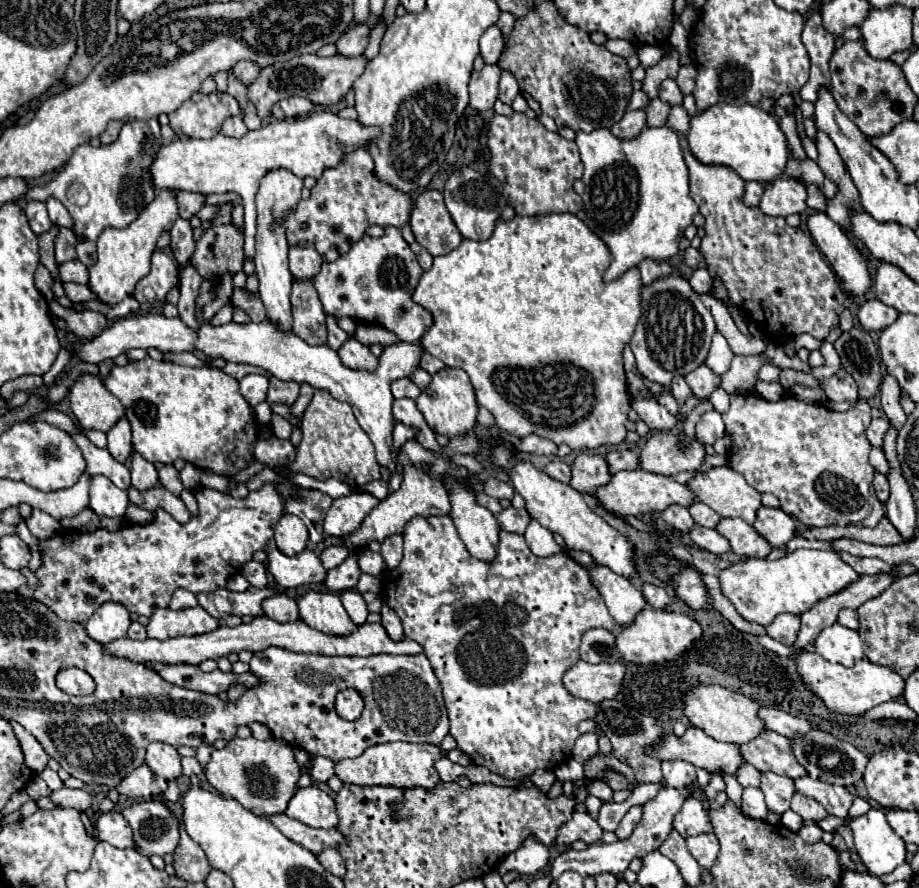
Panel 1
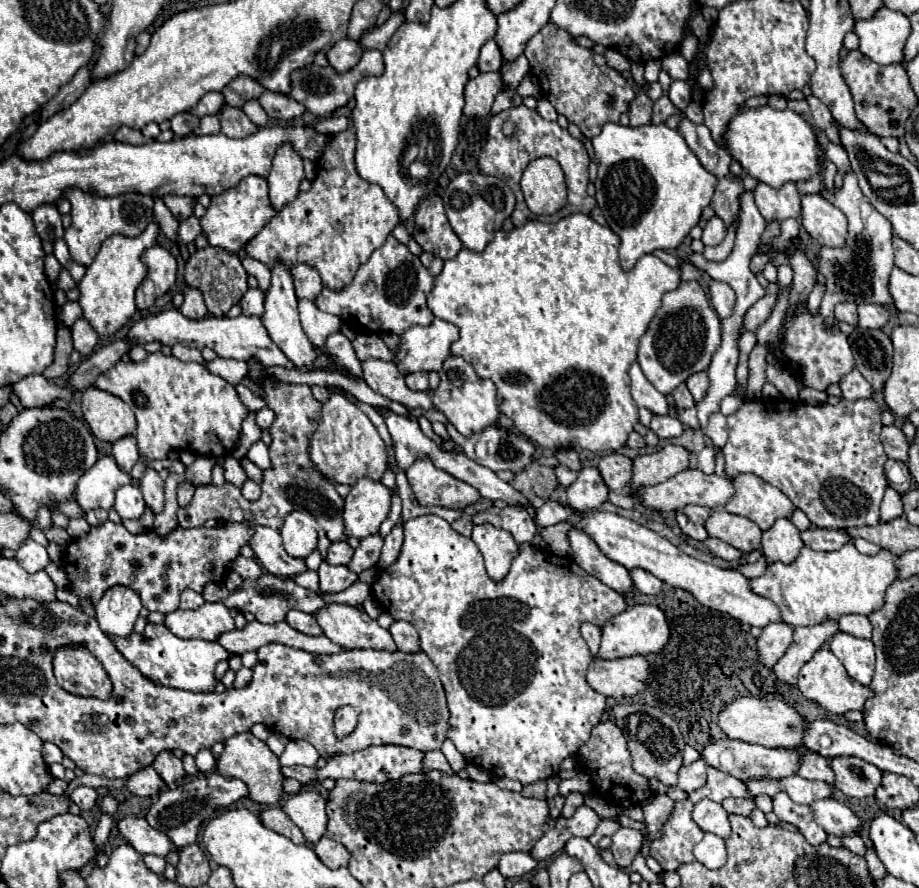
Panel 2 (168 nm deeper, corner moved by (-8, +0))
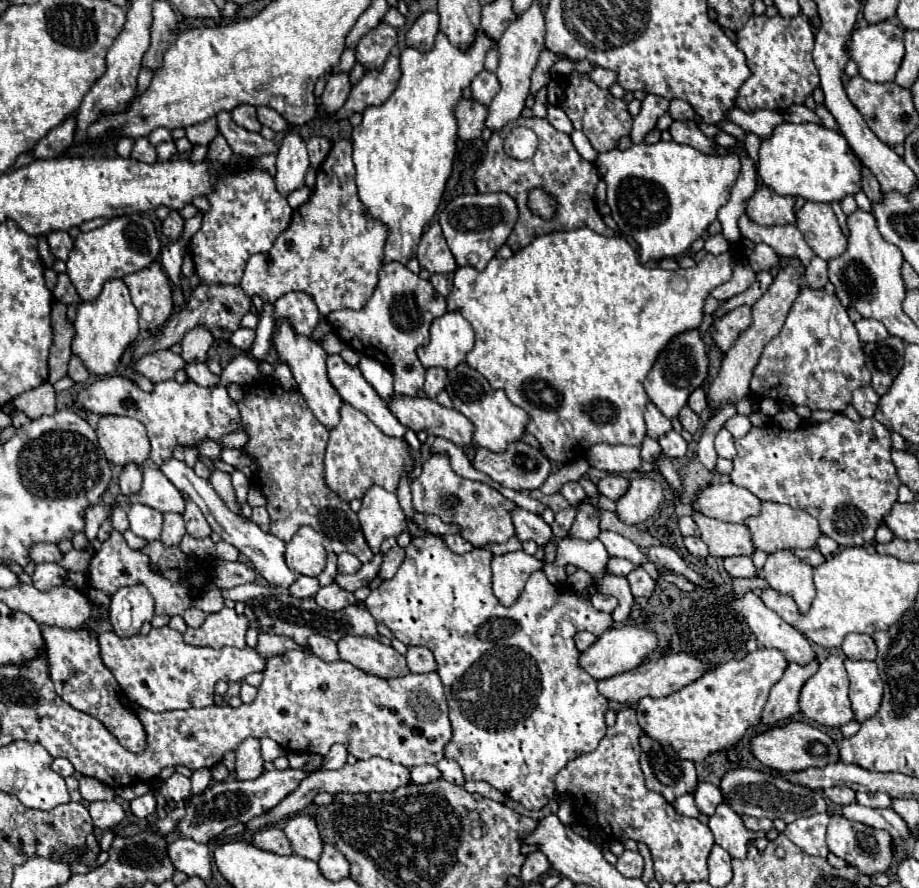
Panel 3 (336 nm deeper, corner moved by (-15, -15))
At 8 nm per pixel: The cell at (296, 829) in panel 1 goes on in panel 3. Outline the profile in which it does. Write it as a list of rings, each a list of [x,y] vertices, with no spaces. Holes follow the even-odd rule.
[[[267,827],[267,829],[257,831],[255,837],[253,837],[253,843],[259,849],[265,849],[265,851],[271,851],[271,853],[277,853],[277,855],[285,855],[285,857],[293,855],[291,841],[287,839],[283,829],[279,829],[279,827]]]

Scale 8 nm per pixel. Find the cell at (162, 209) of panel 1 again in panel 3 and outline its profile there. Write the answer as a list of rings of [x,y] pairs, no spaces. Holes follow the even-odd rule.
[[[109,279],[95,301],[85,301],[77,309],[73,353],[81,357],[91,375],[109,375],[117,369],[121,355],[139,335],[139,311],[131,303],[131,295],[123,279]]]

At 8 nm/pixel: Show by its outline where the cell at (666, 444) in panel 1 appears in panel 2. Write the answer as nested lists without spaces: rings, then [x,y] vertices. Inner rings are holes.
[[[666,444],[654,454],[636,456],[632,462],[632,480],[628,484],[630,492],[636,492],[642,486],[656,486],[674,474],[688,468],[688,450],[682,446]]]

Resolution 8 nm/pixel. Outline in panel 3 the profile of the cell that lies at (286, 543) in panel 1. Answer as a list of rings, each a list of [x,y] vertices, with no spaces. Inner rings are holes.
[[[301,527],[287,543],[285,561],[293,573],[317,577],[325,569],[323,537],[311,527]]]

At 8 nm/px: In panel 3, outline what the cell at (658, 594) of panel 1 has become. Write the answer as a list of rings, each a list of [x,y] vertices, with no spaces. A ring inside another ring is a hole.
[[[635,569],[627,575],[627,581],[631,585],[631,591],[635,597],[651,597],[655,591],[655,581],[643,571],[643,569]]]

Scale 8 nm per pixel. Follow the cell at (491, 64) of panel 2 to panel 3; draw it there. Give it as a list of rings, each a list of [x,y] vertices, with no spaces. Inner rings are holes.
[[[481,71],[473,83],[471,83],[471,91],[473,91],[473,99],[483,103],[483,105],[489,105],[491,99],[499,93],[499,79],[493,71]]]

